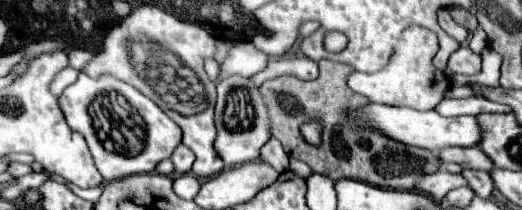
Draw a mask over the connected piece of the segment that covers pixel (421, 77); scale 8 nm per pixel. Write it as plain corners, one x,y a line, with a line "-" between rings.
408,27
396,41
396,51
392,55
392,61
378,73
354,71
348,77
348,87
368,97
372,103
412,107
418,111
434,109
442,101
444,91
450,87
450,79
432,65
432,57
436,55
436,51
438,51
438,39
432,31
422,27

